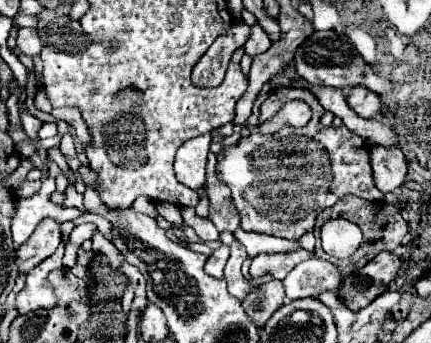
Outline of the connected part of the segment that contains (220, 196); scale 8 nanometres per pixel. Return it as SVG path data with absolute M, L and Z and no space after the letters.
M211 152L207 162L207 196L209 196L209 220L219 232L235 232L239 228L239 214L231 202L229 188L215 174L217 158Z

